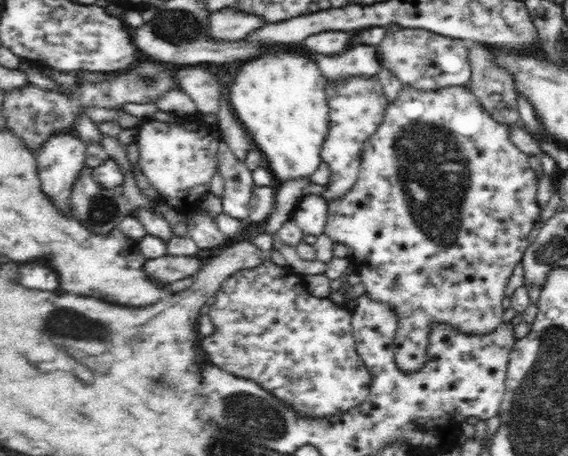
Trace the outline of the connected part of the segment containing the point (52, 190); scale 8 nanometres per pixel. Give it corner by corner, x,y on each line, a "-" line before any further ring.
68,129
58,131
51,134
48,142
44,142
44,146
36,151
36,160
38,164
38,174
40,174
40,182
42,182
42,190
52,198
52,202
68,212
70,210
70,190
75,185
79,174
86,168
86,148
87,145
82,142
77,134
70,133

